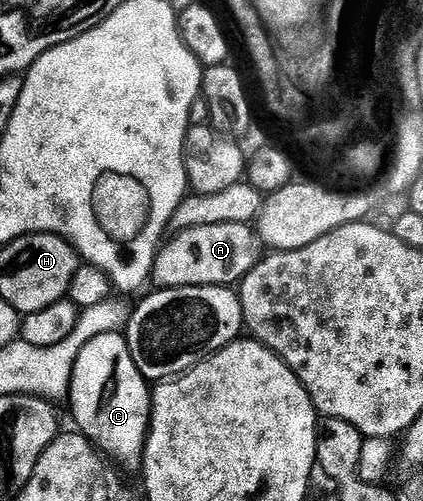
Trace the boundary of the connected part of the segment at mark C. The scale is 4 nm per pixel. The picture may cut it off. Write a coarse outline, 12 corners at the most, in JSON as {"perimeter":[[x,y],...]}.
{"perimeter":[[122,332],[85,343],[69,394],[76,428],[142,468],[150,384]]}

